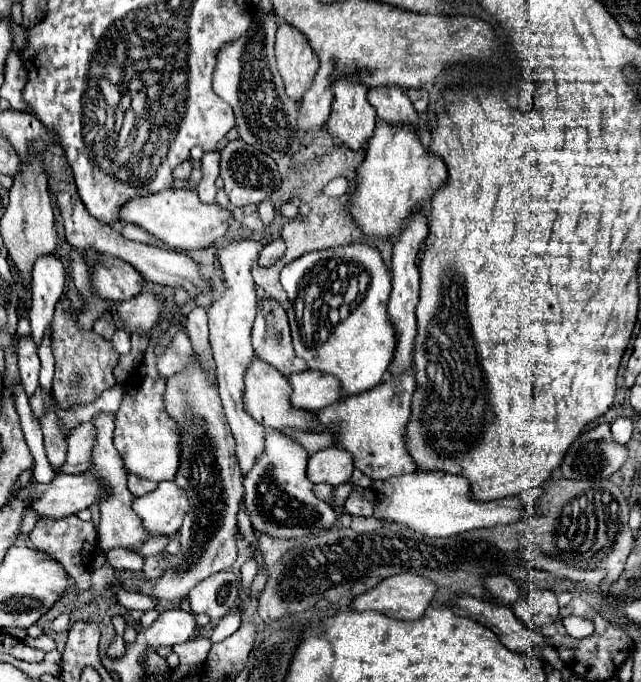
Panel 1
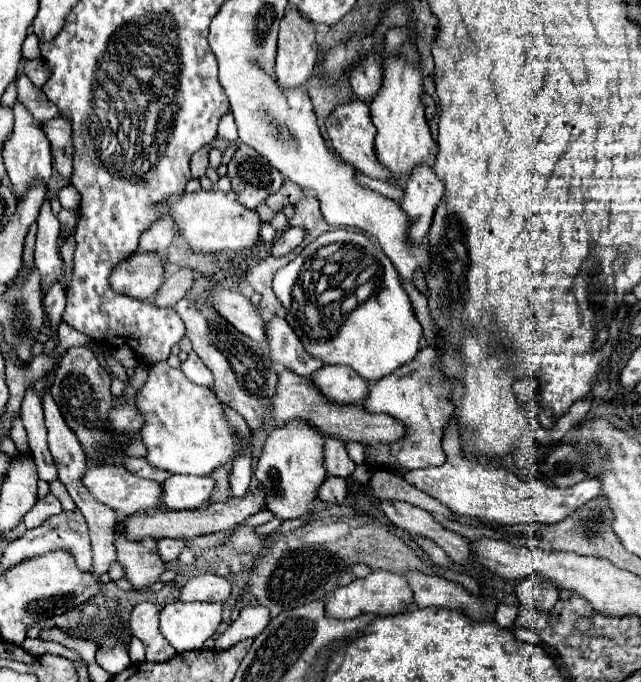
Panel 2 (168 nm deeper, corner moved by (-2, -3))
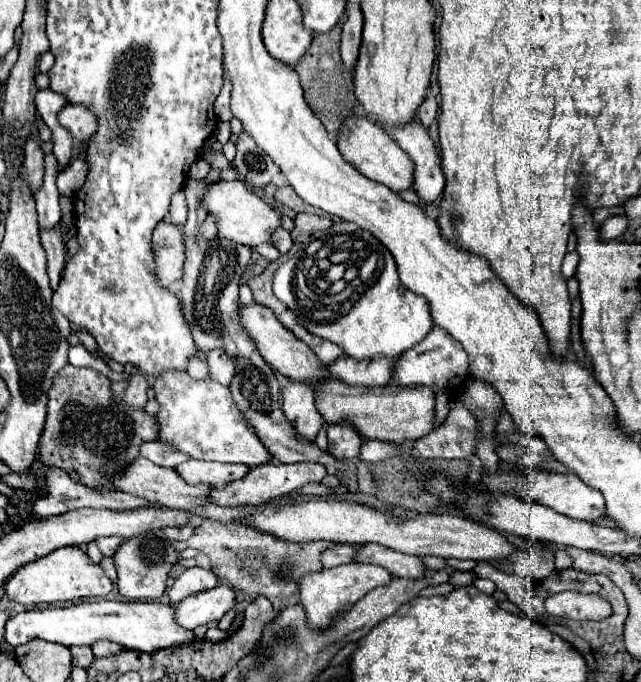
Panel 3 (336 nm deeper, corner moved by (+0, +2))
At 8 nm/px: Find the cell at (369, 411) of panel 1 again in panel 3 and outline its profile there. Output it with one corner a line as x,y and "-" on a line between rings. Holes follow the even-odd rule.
433,327
431,333
421,343
411,347
409,351
405,351
405,355
397,359
393,379
399,385
427,385
433,391
437,387
447,389
447,379
449,379
449,391
453,391
455,387
461,385
461,381
467,375
469,375
469,361
467,361
467,353
461,347
461,343
453,339
445,329

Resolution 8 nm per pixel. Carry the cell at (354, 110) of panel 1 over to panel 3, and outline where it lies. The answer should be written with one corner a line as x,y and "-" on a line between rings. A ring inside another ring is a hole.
345,119
345,127
337,133
337,147
341,155
355,167
359,169
365,177
371,181
377,181
381,185
387,185
391,191
401,193
405,189
413,189
413,161
409,155
389,137
381,127
377,127
369,119

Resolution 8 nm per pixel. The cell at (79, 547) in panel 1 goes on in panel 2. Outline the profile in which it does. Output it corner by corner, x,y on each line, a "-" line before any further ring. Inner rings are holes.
47,494
45,498
37,500
37,504
27,512
23,522
31,530
31,528
37,528
39,524
43,524
45,520
49,520
51,516
57,516
59,512
61,512
61,502
53,494

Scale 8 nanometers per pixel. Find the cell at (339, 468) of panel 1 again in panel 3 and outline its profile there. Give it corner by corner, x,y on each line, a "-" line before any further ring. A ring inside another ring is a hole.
347,421
333,423
333,425
329,425
327,435
329,435
329,453
331,455
347,457
347,459
353,459
359,455
363,437
357,433
357,429
353,429
351,423
347,423

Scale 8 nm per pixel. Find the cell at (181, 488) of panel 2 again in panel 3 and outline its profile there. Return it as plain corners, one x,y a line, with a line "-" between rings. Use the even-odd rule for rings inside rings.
187,459
177,467
177,471
187,483
209,483
215,487
223,487
229,481
241,479
249,471
249,465

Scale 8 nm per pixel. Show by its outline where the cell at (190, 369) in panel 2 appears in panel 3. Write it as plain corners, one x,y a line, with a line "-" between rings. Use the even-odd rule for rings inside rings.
213,349
207,353
207,365
209,365
211,379
215,379
223,385
229,385
233,375
237,373
237,365
235,365
233,357
221,349

